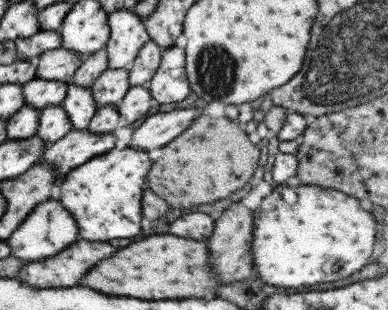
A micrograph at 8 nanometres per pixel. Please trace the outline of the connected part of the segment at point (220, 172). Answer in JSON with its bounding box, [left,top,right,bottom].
[147,115,259,208]

